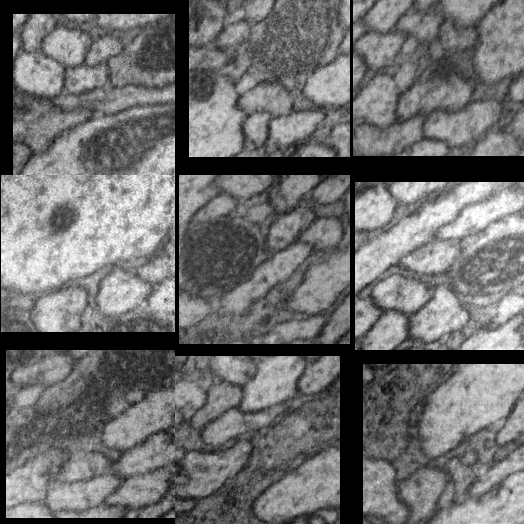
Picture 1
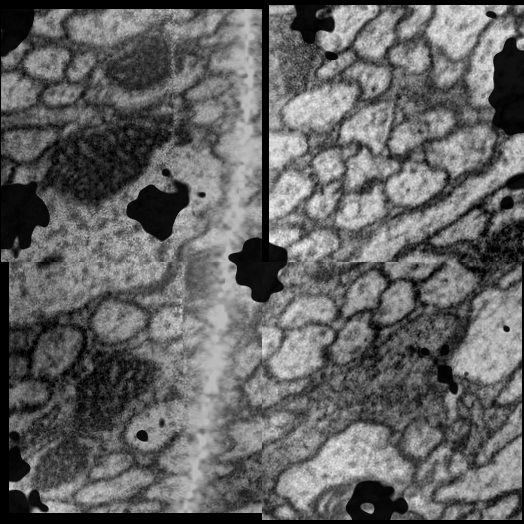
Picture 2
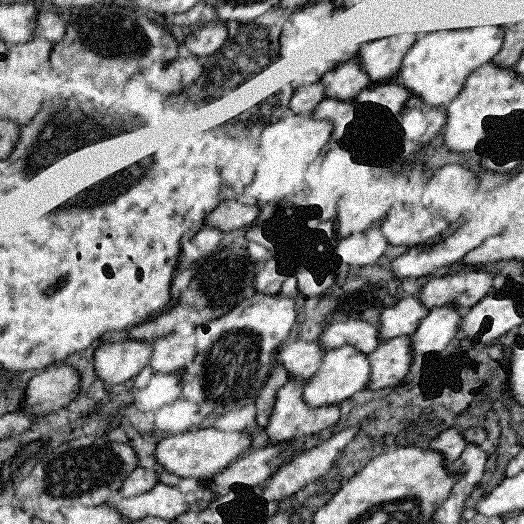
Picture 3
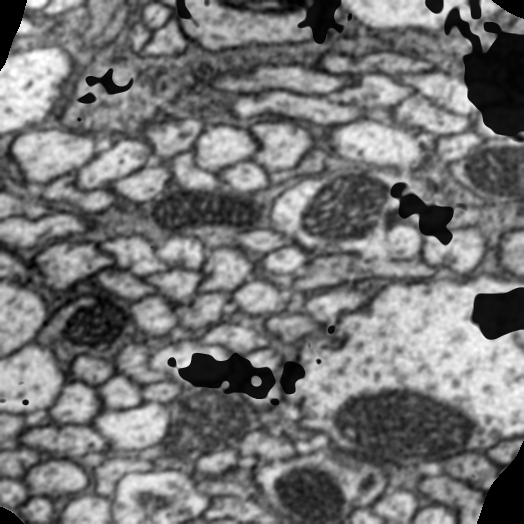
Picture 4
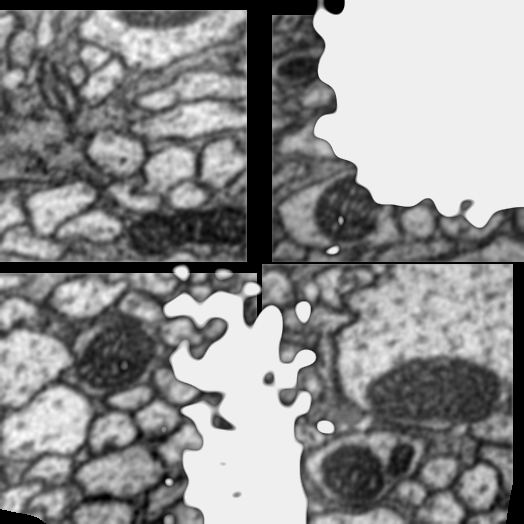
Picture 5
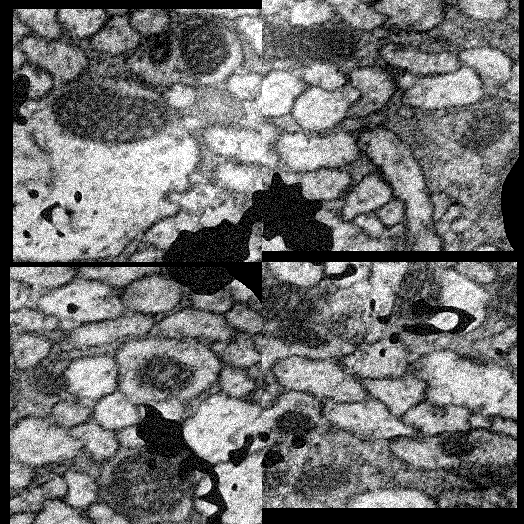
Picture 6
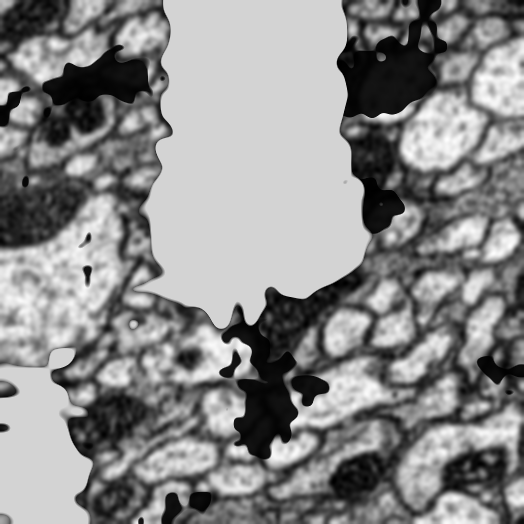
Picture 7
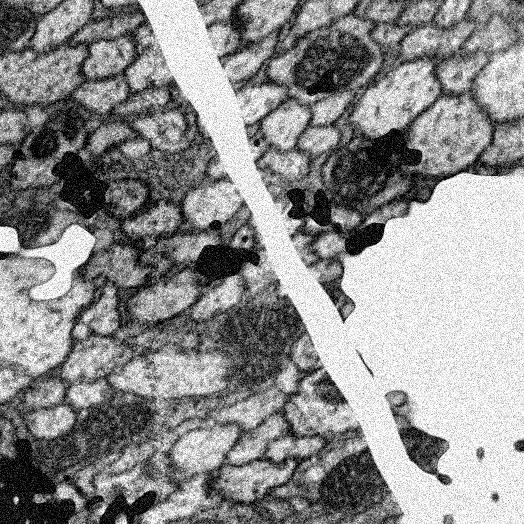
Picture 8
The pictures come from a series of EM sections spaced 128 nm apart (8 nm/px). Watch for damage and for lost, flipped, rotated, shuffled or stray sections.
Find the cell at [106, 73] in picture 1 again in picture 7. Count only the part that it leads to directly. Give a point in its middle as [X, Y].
[4, 141]

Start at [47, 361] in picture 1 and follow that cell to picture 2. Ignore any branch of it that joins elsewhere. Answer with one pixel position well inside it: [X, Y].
[13, 393]

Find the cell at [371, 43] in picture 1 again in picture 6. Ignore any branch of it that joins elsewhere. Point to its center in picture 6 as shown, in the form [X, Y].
[101, 444]

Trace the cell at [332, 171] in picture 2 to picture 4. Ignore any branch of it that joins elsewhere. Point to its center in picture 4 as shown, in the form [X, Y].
[203, 309]

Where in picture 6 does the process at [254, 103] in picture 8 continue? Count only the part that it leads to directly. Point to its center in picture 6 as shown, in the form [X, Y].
[90, 379]

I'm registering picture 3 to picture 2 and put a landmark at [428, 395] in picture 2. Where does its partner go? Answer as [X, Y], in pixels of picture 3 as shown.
[443, 423]

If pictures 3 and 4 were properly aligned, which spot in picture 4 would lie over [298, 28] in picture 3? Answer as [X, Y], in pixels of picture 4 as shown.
[120, 442]

